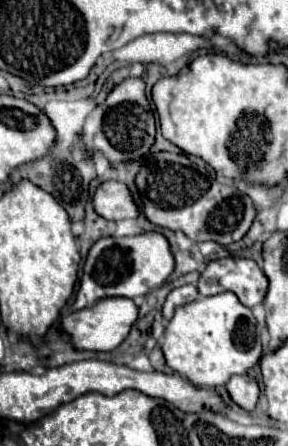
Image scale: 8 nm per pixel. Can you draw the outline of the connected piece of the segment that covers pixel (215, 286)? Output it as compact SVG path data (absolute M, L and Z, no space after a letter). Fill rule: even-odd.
M220 258L208 262L196 288L202 296L230 290L244 306L252 308L264 300L268 280L258 264L250 258Z

